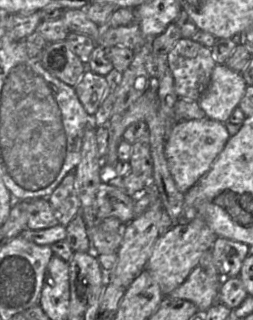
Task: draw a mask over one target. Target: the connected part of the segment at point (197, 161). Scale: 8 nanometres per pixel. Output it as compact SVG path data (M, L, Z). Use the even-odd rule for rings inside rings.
M207 117L178 121L174 125L165 141L164 154L169 171L180 192L187 192L210 170L229 138L230 135L222 122Z

